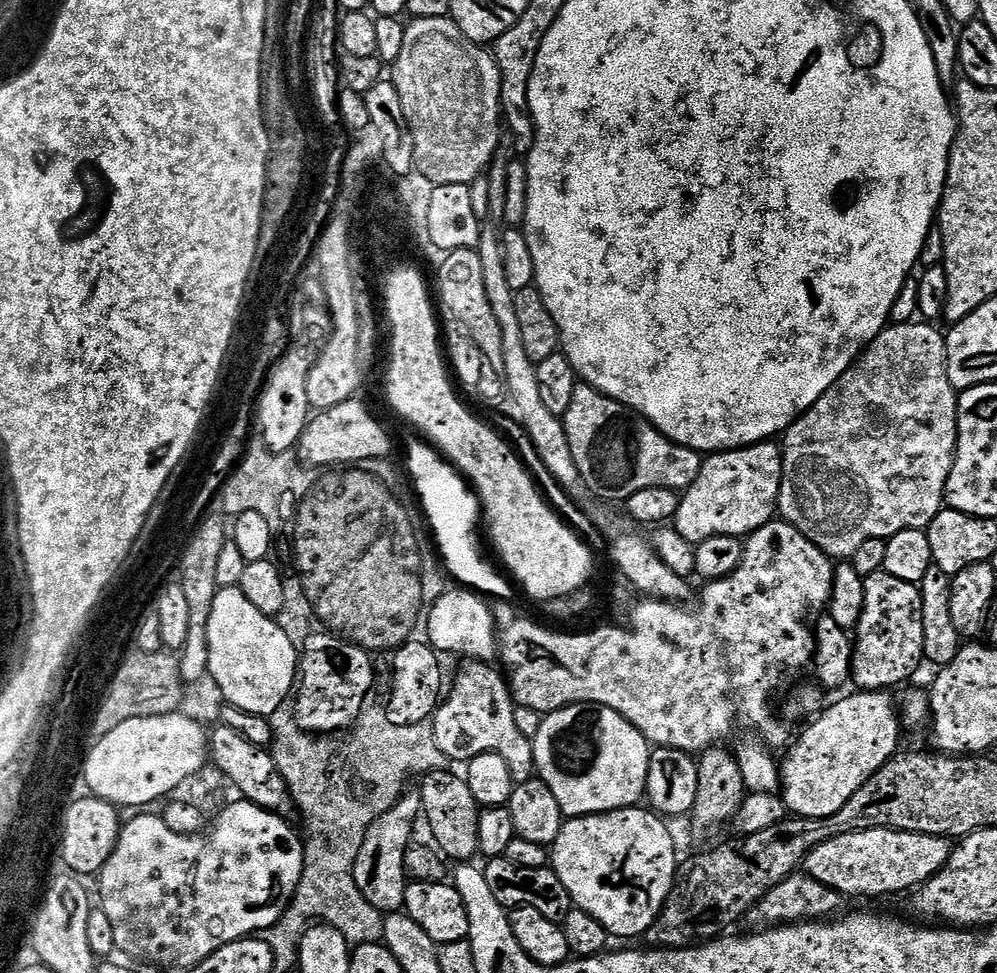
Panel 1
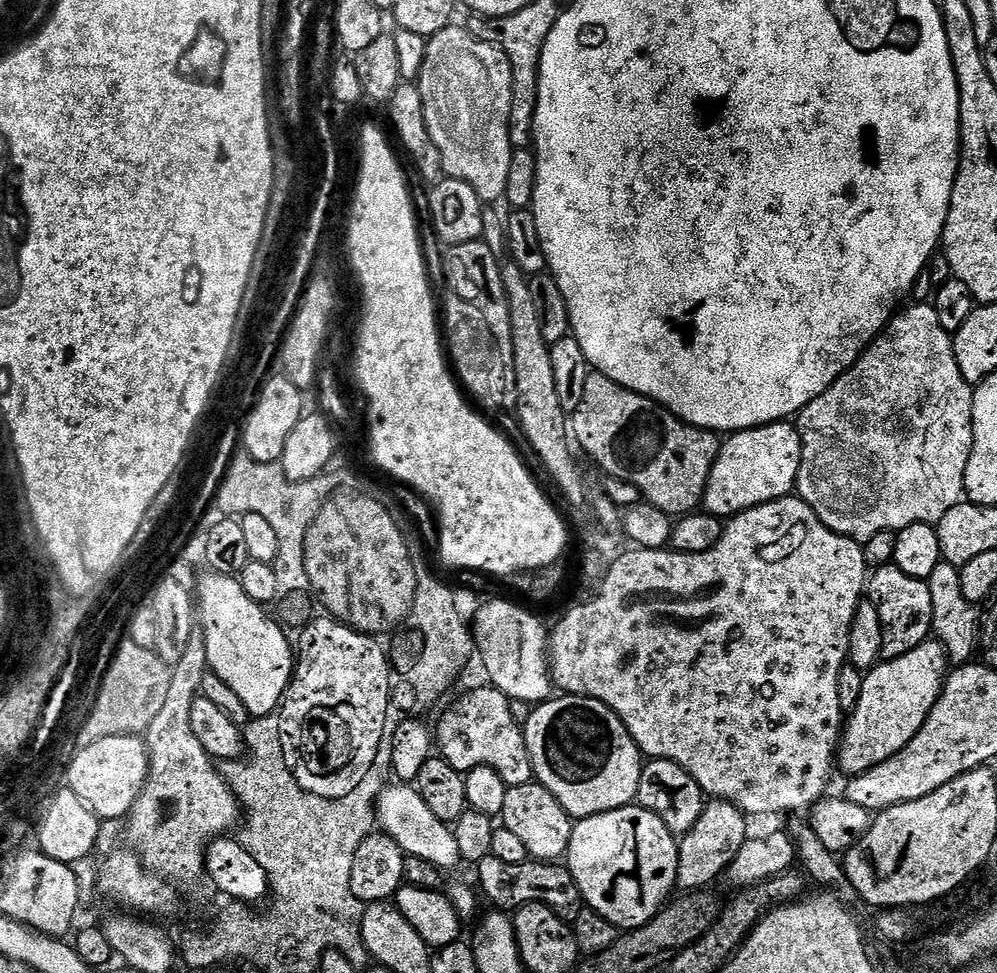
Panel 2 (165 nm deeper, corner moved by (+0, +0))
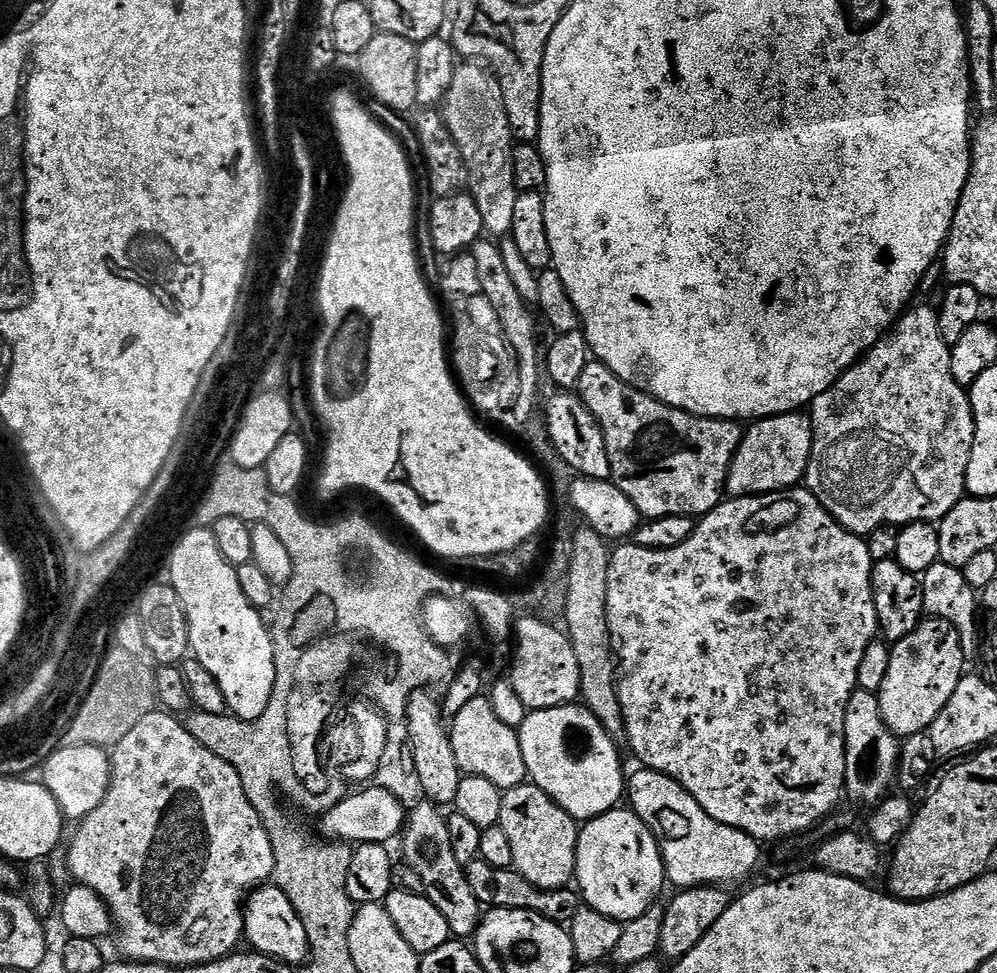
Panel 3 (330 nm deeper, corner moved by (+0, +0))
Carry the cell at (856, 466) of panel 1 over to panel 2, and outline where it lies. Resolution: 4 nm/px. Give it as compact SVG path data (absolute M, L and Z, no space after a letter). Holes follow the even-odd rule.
M928 303L906 308L897 311L892 321L877 336L875 342L856 359L853 368L847 368L821 396L814 398L814 402L810 402L798 414L798 427L802 438L802 466L798 470L795 495L808 503L810 510L814 510L814 514L818 514L818 518L826 527L834 530L839 536L849 536L851 540L863 542L874 538L874 534L897 533L906 526L915 524L935 526L954 505L965 499L966 462L970 462L970 450L972 449L972 394L974 388L968 383L962 370L958 370L958 362L952 349L953 337L946 330L942 330L935 307Z

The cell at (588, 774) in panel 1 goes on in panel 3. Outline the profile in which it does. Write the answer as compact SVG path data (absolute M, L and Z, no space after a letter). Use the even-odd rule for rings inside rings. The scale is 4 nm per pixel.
M583 703L563 704L557 708L538 708L529 711L520 723L518 735L529 777L578 822L587 822L596 816L611 812L625 799L626 772L624 776L624 764L620 761L619 750L616 749L617 741L591 709L585 707Z

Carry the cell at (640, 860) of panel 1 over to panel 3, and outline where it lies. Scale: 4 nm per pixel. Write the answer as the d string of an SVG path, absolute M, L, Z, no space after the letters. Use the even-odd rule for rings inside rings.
M617 806L611 812L594 817L580 830L574 880L587 907L621 922L637 920L642 914L646 914L648 908L657 903L656 895L659 894L660 887L665 887L666 884L664 855L660 852L657 833L644 819L624 806Z

